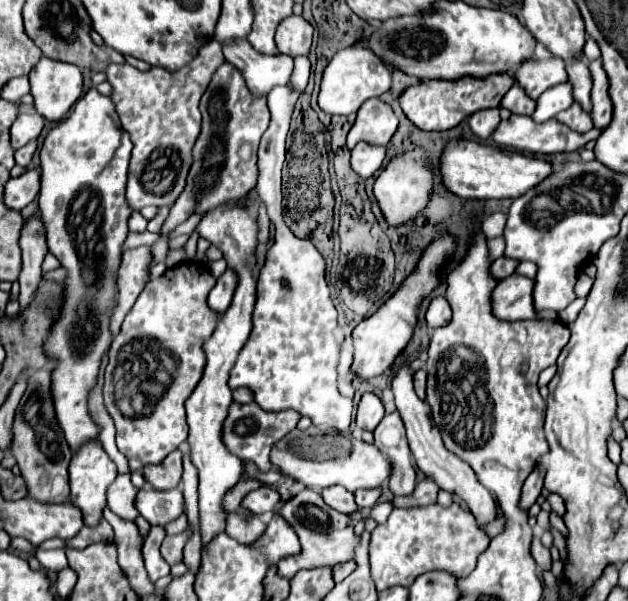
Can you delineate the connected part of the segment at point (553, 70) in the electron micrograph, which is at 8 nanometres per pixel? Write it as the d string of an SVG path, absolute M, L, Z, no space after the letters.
M558 57L526 59L516 71L516 83L532 97L538 99L548 87L568 81L566 63Z

